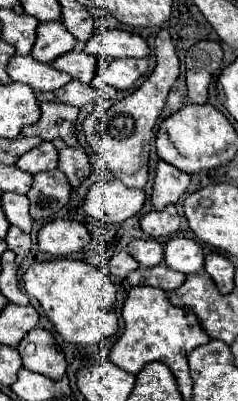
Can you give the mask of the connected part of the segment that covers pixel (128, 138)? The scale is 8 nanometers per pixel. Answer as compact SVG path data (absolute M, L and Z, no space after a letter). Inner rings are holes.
M160 30L156 36L156 68L144 80L144 84L116 102L106 112L92 112L86 118L86 140L92 150L108 164L112 174L128 188L144 188L148 180L148 156L150 156L150 138L152 128L166 104L168 92L180 74L180 60L176 56L172 38L168 30Z

